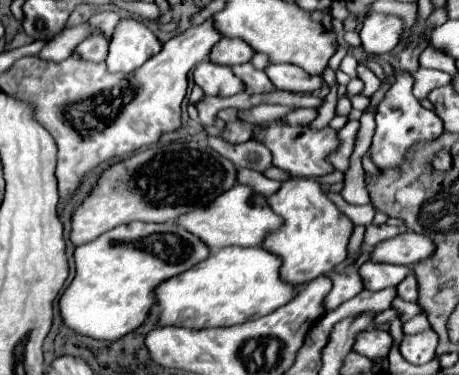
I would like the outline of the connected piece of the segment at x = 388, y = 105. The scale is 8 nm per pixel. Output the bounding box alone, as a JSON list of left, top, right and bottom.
[369,74,443,170]

